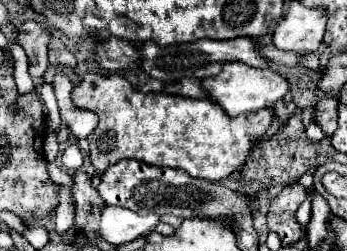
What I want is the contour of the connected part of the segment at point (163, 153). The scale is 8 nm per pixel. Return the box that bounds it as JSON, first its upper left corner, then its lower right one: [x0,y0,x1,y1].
[71,73,275,183]

